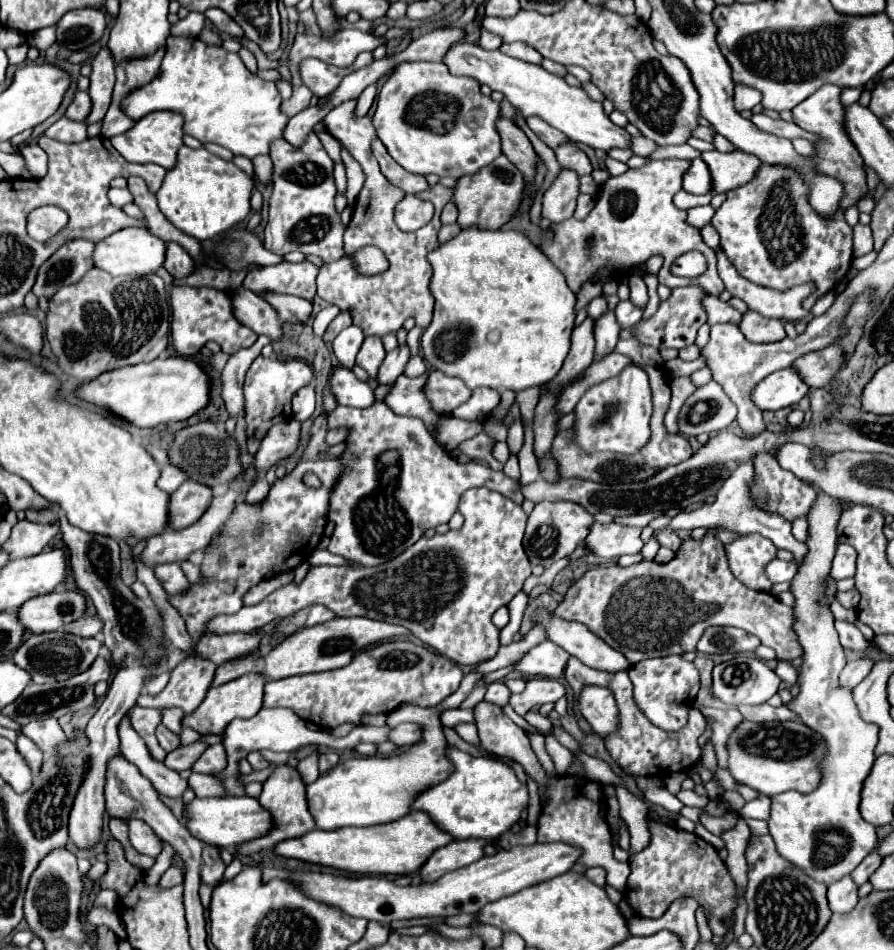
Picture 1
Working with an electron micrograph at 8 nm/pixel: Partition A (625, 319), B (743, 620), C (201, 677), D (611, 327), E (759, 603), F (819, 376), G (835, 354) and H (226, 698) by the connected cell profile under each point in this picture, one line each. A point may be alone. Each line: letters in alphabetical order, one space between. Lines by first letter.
A
B E
C
D
F G
H

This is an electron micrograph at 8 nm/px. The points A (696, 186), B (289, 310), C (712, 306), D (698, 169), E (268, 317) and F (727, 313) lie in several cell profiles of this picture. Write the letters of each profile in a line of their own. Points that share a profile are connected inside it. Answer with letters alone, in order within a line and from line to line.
A D
B
C F
E

